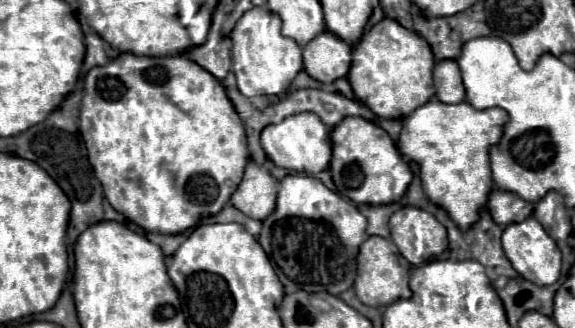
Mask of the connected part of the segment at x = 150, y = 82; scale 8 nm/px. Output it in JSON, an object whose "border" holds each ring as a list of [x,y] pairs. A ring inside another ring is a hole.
{"border":[[[123,53],[117,59],[109,61],[107,65],[93,67],[87,73],[85,85],[83,85],[79,132],[83,141],[85,141],[85,147],[87,147],[89,163],[93,165],[95,177],[101,181],[103,193],[105,193],[107,201],[111,203],[111,207],[115,211],[123,213],[135,225],[143,227],[145,231],[163,233],[163,235],[183,233],[183,231],[195,227],[197,221],[201,221],[203,217],[219,213],[221,207],[229,201],[235,187],[241,183],[245,163],[249,161],[245,129],[243,129],[243,123],[241,123],[241,119],[239,119],[239,115],[235,111],[203,111],[203,107],[195,107],[195,103],[227,103],[227,101],[229,101],[229,97],[227,97],[223,85],[211,73],[203,71],[203,67],[199,67],[197,63],[193,63],[193,61],[185,59],[185,57],[137,57],[137,55],[131,55],[131,53]]]}

